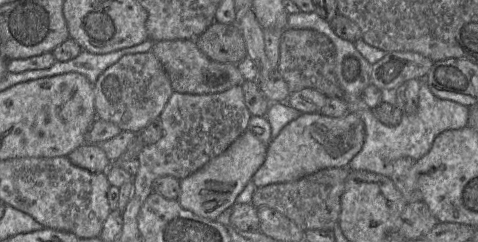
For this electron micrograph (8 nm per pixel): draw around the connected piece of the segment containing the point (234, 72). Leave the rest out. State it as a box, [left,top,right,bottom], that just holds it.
[151,40,244,95]

